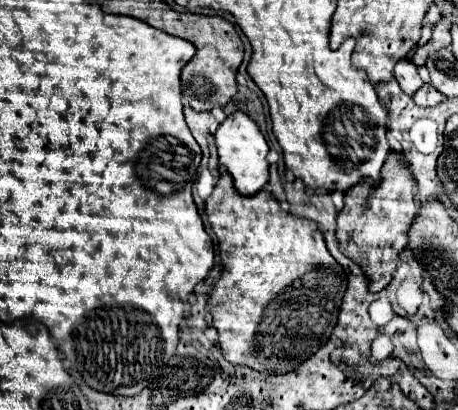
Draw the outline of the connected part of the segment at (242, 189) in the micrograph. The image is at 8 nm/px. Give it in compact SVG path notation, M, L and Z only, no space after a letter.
M234 111L232 115L226 117L226 121L218 127L214 133L216 137L216 147L218 147L218 157L220 163L228 169L228 173L234 177L234 187L240 195L254 195L258 193L266 183L268 183L268 143L264 135L260 133L258 125L242 111Z

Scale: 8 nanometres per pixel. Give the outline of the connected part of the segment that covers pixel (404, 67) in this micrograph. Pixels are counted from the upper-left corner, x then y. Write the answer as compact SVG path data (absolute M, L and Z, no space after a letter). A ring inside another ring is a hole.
M400 59L394 67L394 79L400 83L402 91L410 97L424 85L424 81L418 75L418 67L410 59Z

